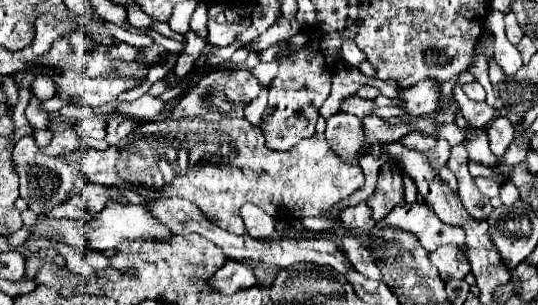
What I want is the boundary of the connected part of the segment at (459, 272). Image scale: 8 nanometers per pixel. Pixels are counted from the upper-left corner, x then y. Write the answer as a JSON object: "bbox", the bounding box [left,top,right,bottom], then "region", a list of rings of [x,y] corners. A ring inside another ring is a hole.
{"bbox":[430,245,470,281],"region":[[[442,245],[434,253],[430,253],[430,261],[438,269],[444,281],[464,279],[470,273],[468,259],[458,259],[458,253],[460,247],[452,247],[452,245]]]}

